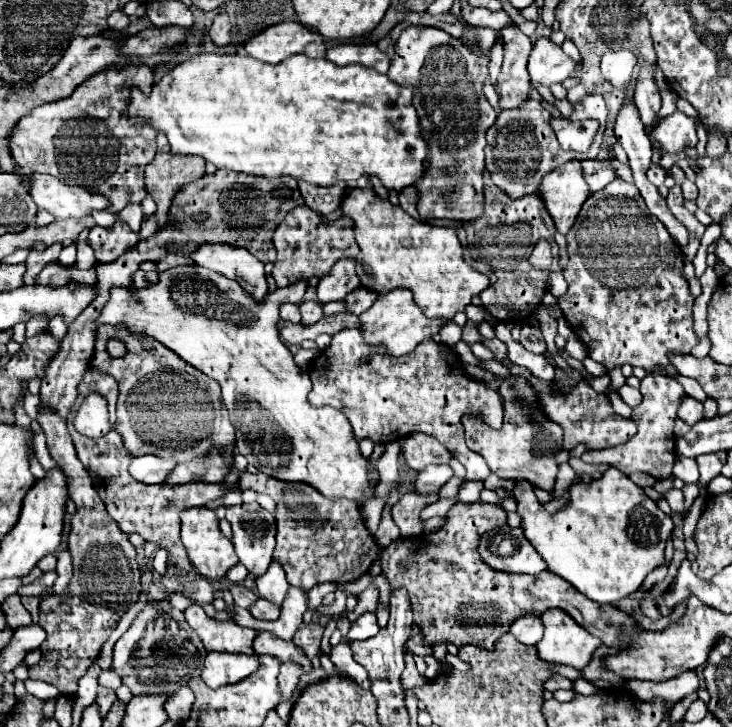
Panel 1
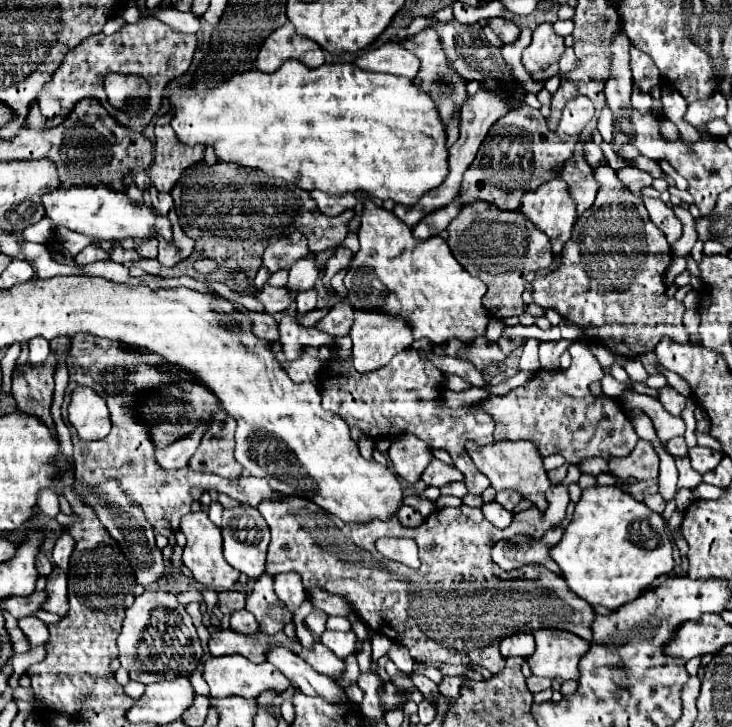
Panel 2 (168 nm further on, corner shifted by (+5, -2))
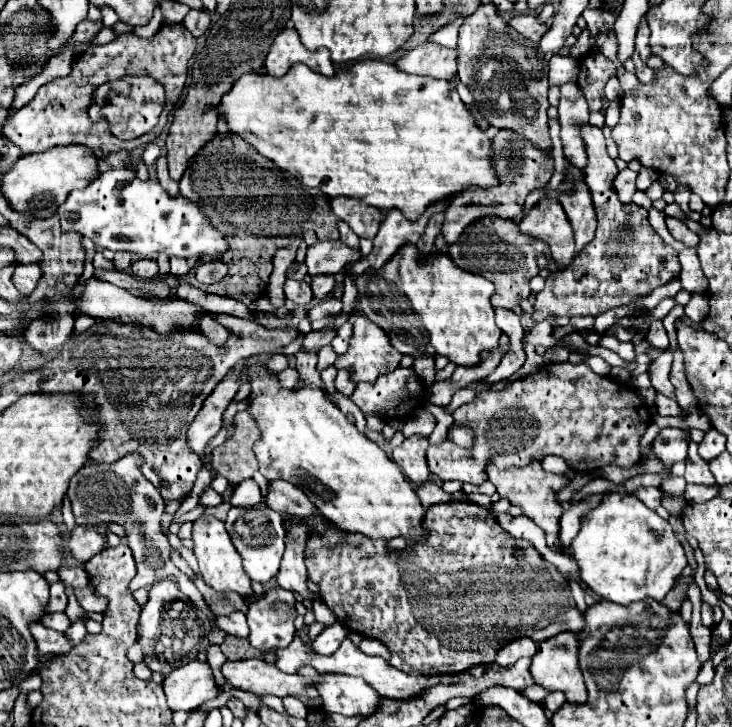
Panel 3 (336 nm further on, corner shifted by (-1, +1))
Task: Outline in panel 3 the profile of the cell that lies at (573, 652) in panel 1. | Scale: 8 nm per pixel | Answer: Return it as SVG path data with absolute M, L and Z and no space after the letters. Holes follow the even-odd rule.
M562 632L560 636L552 636L544 640L544 644L538 644L538 652L532 658L530 674L538 686L542 686L548 692L564 692L566 702L570 704L584 704L586 700L586 684L582 678L582 672L578 668L578 638L572 632Z

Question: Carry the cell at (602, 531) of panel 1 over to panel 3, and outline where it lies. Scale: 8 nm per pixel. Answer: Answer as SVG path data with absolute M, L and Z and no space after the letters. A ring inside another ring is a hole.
M608 492L600 508L584 516L582 528L570 548L572 558L580 566L582 582L592 592L622 606L644 598L664 600L688 564L684 548L668 520L660 518L634 494Z

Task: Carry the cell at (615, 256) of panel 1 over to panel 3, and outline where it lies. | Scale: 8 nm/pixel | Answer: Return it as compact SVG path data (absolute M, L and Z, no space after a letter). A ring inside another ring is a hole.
M582 124L580 134L588 154L584 176L598 220L596 238L564 272L556 272L556 276L546 278L544 290L538 292L534 300L534 322L542 322L552 314L568 318L598 316L610 308L630 304L654 288L672 282L682 270L676 250L664 244L650 226L648 212L636 204L620 204L616 192L612 192L612 178L618 174L618 168L606 152L602 130L592 124Z

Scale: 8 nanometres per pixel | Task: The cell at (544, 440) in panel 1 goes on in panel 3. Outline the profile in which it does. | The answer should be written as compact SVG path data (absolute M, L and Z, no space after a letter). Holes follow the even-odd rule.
M532 462L524 468L508 468L502 472L496 472L494 464L488 464L488 480L496 486L496 492L502 498L508 498L512 506L520 506L522 514L528 516L532 522L536 522L544 532L546 532L546 542L548 546L552 546L556 552L562 552L562 544L558 538L560 532L560 516L562 516L562 506L556 498L556 492L566 488L570 484L570 478L566 476L554 476L542 470L540 462Z

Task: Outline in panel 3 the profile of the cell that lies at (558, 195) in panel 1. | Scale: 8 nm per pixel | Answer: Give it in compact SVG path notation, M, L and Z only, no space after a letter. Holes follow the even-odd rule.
M548 198L540 200L538 206L534 206L528 216L524 216L518 228L528 236L546 242L552 250L552 260L558 264L572 262L572 226L568 224L568 218L564 216L564 210L558 202Z

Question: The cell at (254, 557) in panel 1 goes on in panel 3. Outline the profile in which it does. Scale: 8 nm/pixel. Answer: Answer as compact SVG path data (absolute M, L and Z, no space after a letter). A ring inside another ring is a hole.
M252 506L252 508L230 508L226 518L226 530L244 558L244 570L254 582L266 584L278 574L280 560L284 554L284 536L286 530L282 526L282 518L278 512L266 508L266 506Z

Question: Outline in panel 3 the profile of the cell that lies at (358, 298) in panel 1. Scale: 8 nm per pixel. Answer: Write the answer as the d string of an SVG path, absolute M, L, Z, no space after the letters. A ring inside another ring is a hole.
M334 330L310 332L310 334L306 334L306 338L304 338L304 342L302 342L302 352L318 352L322 346L330 344L334 336L336 336Z

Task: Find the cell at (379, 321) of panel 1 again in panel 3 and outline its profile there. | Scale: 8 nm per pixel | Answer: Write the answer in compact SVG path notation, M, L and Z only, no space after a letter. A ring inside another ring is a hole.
M356 316L348 350L336 360L336 368L346 368L356 384L376 382L378 376L394 372L400 360L402 356L392 348L386 332L366 316Z

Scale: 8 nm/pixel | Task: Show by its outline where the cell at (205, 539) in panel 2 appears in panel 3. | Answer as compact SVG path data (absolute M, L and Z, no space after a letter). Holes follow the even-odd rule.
M202 516L200 520L194 522L192 528L192 542L194 542L194 554L198 558L198 566L200 566L200 574L204 578L204 582L208 586L212 586L218 592L236 592L240 594L244 600L254 598L254 590L252 584L246 576L246 572L242 572L242 556L236 552L224 522L220 522L214 516Z

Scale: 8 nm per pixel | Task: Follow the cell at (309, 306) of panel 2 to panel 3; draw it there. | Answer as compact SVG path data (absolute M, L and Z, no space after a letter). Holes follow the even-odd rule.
M324 274L324 276L316 276L312 280L312 290L316 292L316 300L322 300L328 296L328 292L332 292L336 280L334 280L334 274Z

